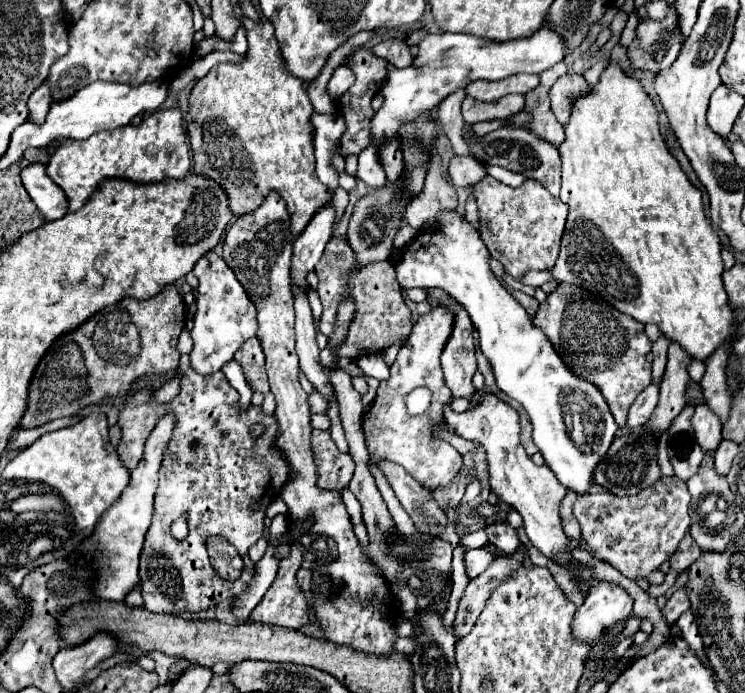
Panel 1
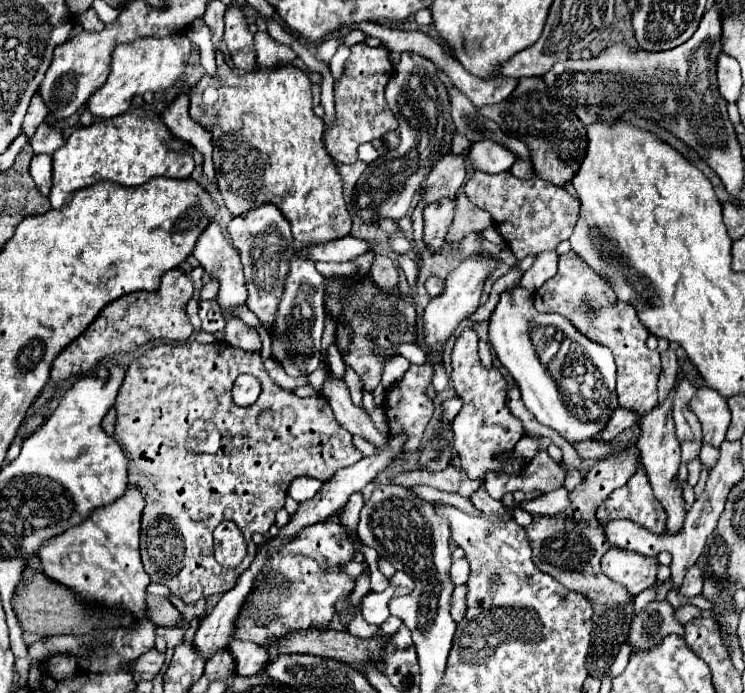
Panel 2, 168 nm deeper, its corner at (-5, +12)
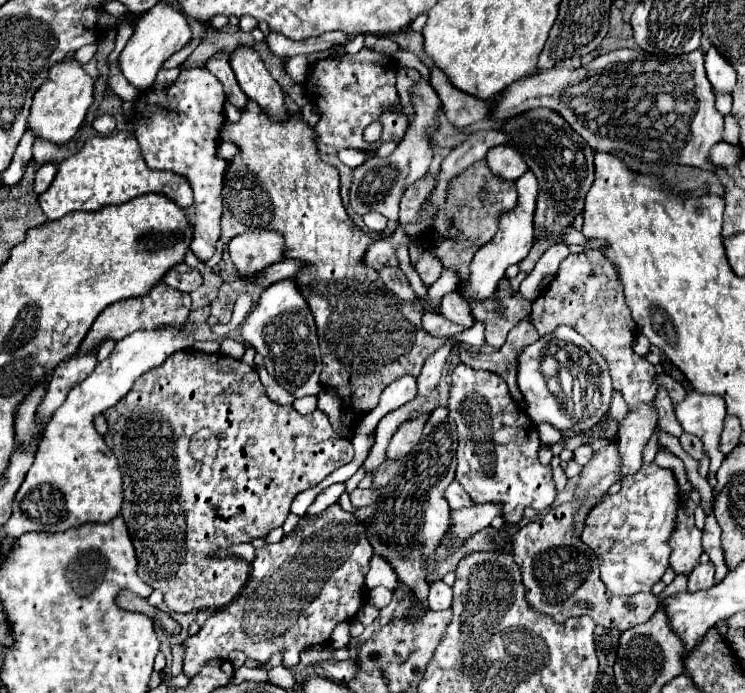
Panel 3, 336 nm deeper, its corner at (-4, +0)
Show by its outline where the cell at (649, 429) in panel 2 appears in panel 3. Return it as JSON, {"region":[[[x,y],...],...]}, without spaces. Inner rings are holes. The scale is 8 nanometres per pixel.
{"region":[[[681,500],[677,510],[677,532],[673,532],[671,544],[671,568],[675,574],[689,576],[693,568],[699,564],[699,556],[703,554],[701,546],[701,530],[693,522],[693,508],[691,500]]]}

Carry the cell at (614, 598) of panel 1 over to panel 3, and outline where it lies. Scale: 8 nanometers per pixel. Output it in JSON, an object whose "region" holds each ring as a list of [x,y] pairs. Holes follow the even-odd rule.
{"region":[[[655,462],[643,464],[641,470],[633,476],[625,476],[621,486],[615,492],[609,492],[591,512],[585,522],[585,530],[581,540],[589,544],[589,548],[599,558],[601,566],[601,580],[605,586],[619,596],[633,596],[639,592],[651,592],[653,584],[661,580],[665,570],[669,568],[669,538],[677,528],[677,508],[679,508],[679,482],[673,470],[661,468]]]}

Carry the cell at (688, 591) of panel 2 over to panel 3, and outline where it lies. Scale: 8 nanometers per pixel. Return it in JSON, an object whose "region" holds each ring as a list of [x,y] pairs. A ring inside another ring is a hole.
{"region":[[[711,562],[707,564],[699,564],[687,582],[687,590],[689,592],[697,592],[697,590],[707,590],[713,586],[713,574],[715,574],[715,566]]]}

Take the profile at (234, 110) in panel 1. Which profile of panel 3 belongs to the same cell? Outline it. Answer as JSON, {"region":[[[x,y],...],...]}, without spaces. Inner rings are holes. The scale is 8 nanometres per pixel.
{"region":[[[247,102],[245,112],[241,112],[241,120],[237,124],[225,122],[221,128],[221,140],[235,142],[241,152],[231,160],[227,174],[225,174],[225,188],[223,188],[223,238],[229,240],[233,234],[241,234],[245,230],[277,230],[283,236],[285,258],[295,258],[307,262],[305,268],[293,282],[297,284],[299,292],[303,292],[319,334],[319,348],[323,356],[323,370],[321,370],[321,384],[337,390],[341,398],[341,420],[349,428],[359,420],[361,412],[369,412],[377,406],[379,396],[385,386],[395,382],[397,378],[409,374],[419,376],[423,362],[431,356],[439,346],[441,340],[433,338],[425,332],[417,332],[417,308],[393,292],[383,292],[383,282],[373,268],[365,268],[365,252],[369,244],[379,238],[389,238],[399,226],[398,221],[388,221],[379,236],[365,234],[355,222],[349,218],[341,204],[339,196],[339,172],[335,166],[323,164],[317,156],[317,142],[311,126],[289,114],[285,122],[271,122],[267,114],[253,102]]]}

